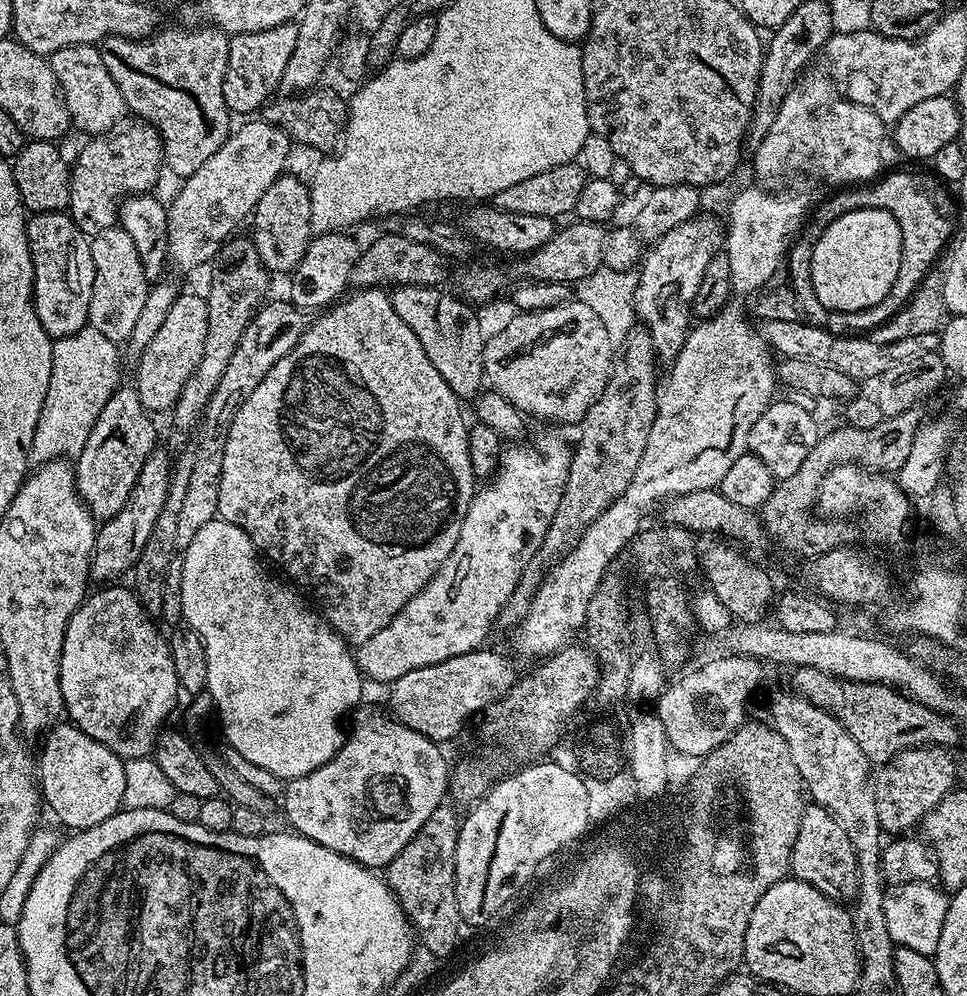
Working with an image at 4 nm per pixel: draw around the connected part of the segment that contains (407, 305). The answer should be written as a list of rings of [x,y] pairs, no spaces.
[[[402,284],[391,289],[390,295],[398,318],[414,330],[414,338],[422,342],[426,358],[434,362],[434,370],[446,378],[446,386],[454,390],[461,398],[475,397],[485,387],[484,346],[486,332],[480,329],[477,309],[465,302],[459,295],[451,296],[440,286],[422,286],[421,284]]]

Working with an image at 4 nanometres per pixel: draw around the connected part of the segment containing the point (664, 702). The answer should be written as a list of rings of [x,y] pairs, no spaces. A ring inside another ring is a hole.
[[[723,655],[706,661],[681,680],[673,679],[656,700],[654,711],[662,720],[665,738],[673,753],[703,758],[746,723],[744,711],[748,708],[748,699],[764,676],[761,661],[753,656]]]

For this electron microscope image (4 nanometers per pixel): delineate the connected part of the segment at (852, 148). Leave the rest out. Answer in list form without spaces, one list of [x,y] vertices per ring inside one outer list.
[[[808,74],[801,75],[799,77],[799,80],[797,83],[793,85],[791,90],[789,90],[789,93],[786,94],[785,100],[781,104],[781,108],[778,110],[777,118],[774,119],[774,124],[772,127],[770,127],[769,133],[766,134],[764,138],[762,138],[762,142],[760,145],[756,146],[754,148],[754,154],[756,154],[756,157],[753,158],[752,164],[754,167],[756,167],[756,176],[758,179],[757,181],[763,182],[765,185],[772,186],[775,184],[772,184],[775,182],[775,180],[784,180],[787,178],[787,176],[796,176],[799,174],[799,172],[813,172],[816,176],[825,176],[826,179],[829,180],[830,183],[836,184],[832,186],[852,186],[855,185],[857,182],[871,182],[877,177],[881,175],[882,169],[880,169],[880,151],[884,148],[884,128],[886,128],[885,121],[882,121],[878,118],[878,114],[874,114],[874,110],[870,110],[866,106],[862,106],[861,104],[856,104],[854,101],[849,100],[847,96],[844,95],[843,92],[840,91],[839,87],[834,83],[831,75],[823,74],[824,76],[808,76]]]

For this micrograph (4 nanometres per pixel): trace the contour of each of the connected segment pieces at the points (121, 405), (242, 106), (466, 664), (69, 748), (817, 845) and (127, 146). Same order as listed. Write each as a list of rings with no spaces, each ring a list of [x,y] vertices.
[[[132,386],[118,387],[98,414],[85,446],[74,460],[76,489],[97,521],[114,518],[114,514],[126,506],[126,498],[130,498],[130,490],[134,490],[134,482],[138,482],[142,462],[157,451],[156,424],[152,420],[155,420],[153,413],[144,409]]]
[[[296,22],[291,24],[283,24],[282,26],[274,26],[270,30],[258,30],[257,32],[243,32],[237,36],[232,36],[228,42],[228,61],[226,62],[226,78],[222,82],[222,94],[226,98],[226,106],[229,113],[236,114],[236,112],[252,112],[248,114],[256,114],[263,109],[264,105],[269,100],[277,95],[280,83],[282,82],[282,73],[286,71],[286,62],[290,58],[291,52],[294,50],[294,44],[297,41],[299,26]]]
[[[477,650],[446,658],[446,662],[438,662],[434,666],[422,666],[422,670],[410,670],[410,674],[402,674],[402,678],[393,680],[387,707],[391,715],[410,730],[422,734],[427,740],[445,742],[452,740],[464,728],[464,723],[472,715],[483,713],[495,700],[501,700],[515,686],[518,671],[500,652],[484,652]]]
[[[71,722],[57,723],[43,740],[40,760],[38,756],[38,787],[47,811],[49,808],[68,830],[104,824],[106,818],[124,808],[126,770],[118,754],[102,746],[102,742],[94,742],[90,734]]]
[[[813,802],[805,807],[800,819],[792,847],[790,872],[795,879],[814,886],[814,890],[826,894],[831,900],[848,902],[856,895],[859,872],[850,839],[846,838],[845,831],[831,812]]]
[[[134,122],[130,130],[113,131],[107,136],[93,137],[78,154],[78,158],[71,167],[70,202],[67,213],[72,221],[82,230],[85,236],[91,238],[97,236],[102,230],[115,228],[118,224],[118,201],[130,195],[141,195],[151,191],[158,176],[158,166],[163,165],[163,144],[157,130],[151,124]]]

